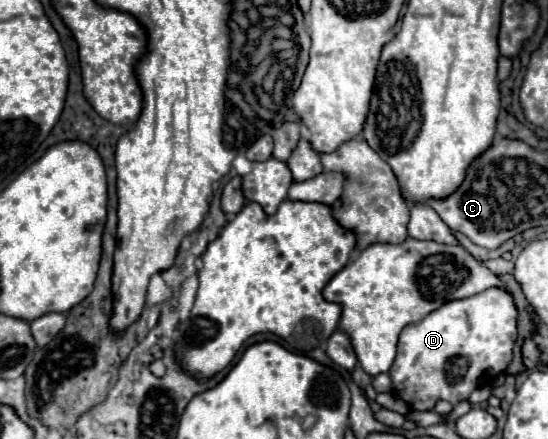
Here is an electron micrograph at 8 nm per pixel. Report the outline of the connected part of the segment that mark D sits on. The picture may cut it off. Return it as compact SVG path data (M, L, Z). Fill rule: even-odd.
M494 287L474 297L444 303L420 323L402 329L398 353L388 371L396 395L416 411L430 411L434 409L436 401L442 399L450 401L452 405L468 399L478 383L490 383L490 379L506 371L518 337L516 329L516 305L512 295L502 289ZM460 357L464 361L462 369Z

